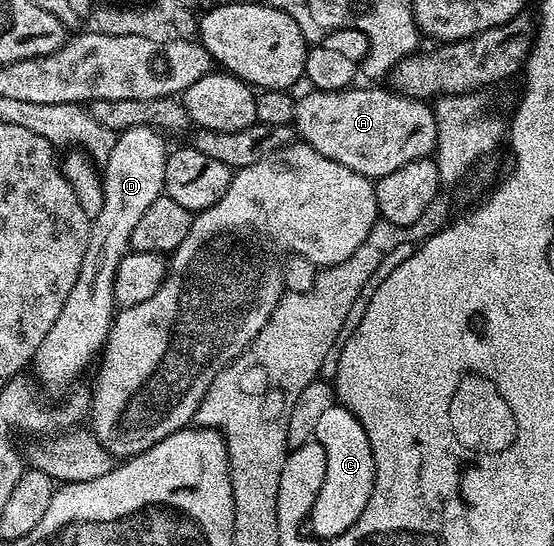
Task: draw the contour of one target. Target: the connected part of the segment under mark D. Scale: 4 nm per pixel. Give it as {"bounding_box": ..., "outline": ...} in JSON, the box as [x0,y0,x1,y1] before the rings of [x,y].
{"bounding_box":[31,127,167,388],"outline":[[[132,127],[131,129],[127,129],[126,131],[120,132],[120,134],[117,135],[117,140],[115,141],[115,149],[111,149],[111,157],[107,157],[107,161],[105,162],[105,164],[103,164],[103,174],[101,177],[101,188],[103,189],[103,209],[99,209],[99,213],[92,220],[91,226],[89,228],[89,240],[87,241],[87,253],[83,253],[83,265],[79,265],[79,278],[77,278],[77,280],[75,281],[75,289],[71,289],[71,293],[67,293],[67,302],[65,302],[63,304],[63,309],[59,313],[59,318],[55,320],[55,325],[51,325],[51,333],[47,333],[47,337],[43,337],[43,345],[39,345],[39,349],[35,353],[35,357],[33,358],[33,362],[31,364],[31,371],[34,371],[34,373],[32,372],[32,374],[35,376],[36,382],[38,384],[40,384],[40,386],[42,388],[45,388],[45,387],[69,387],[69,386],[70,386],[69,388],[72,388],[74,386],[74,384],[72,385],[72,383],[75,382],[76,379],[80,377],[81,370],[83,370],[84,367],[87,366],[88,363],[92,361],[92,359],[94,362],[95,356],[105,346],[105,338],[107,338],[107,336],[109,336],[109,327],[113,323],[113,316],[115,314],[115,304],[113,302],[113,286],[115,285],[115,269],[119,269],[119,261],[130,250],[129,242],[131,241],[131,233],[135,230],[135,225],[137,224],[137,222],[143,218],[143,212],[145,212],[146,209],[148,209],[148,207],[150,207],[150,205],[153,204],[154,201],[156,199],[158,199],[158,197],[160,197],[161,194],[165,190],[165,156],[167,154],[167,146],[165,147],[165,143],[163,140],[161,140],[161,138],[163,138],[162,132],[160,130],[154,129],[152,127]]]}

